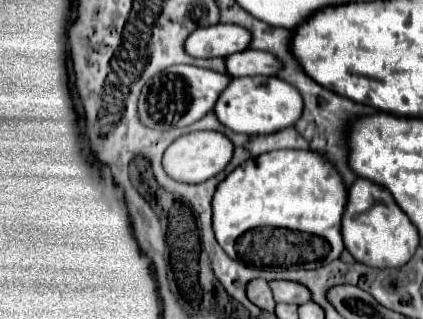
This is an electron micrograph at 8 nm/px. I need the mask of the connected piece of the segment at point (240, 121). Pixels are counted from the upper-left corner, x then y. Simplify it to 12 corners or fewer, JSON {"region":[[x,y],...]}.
{"region":[[277,76],[233,78],[219,122],[271,134],[303,112],[299,90]]}

